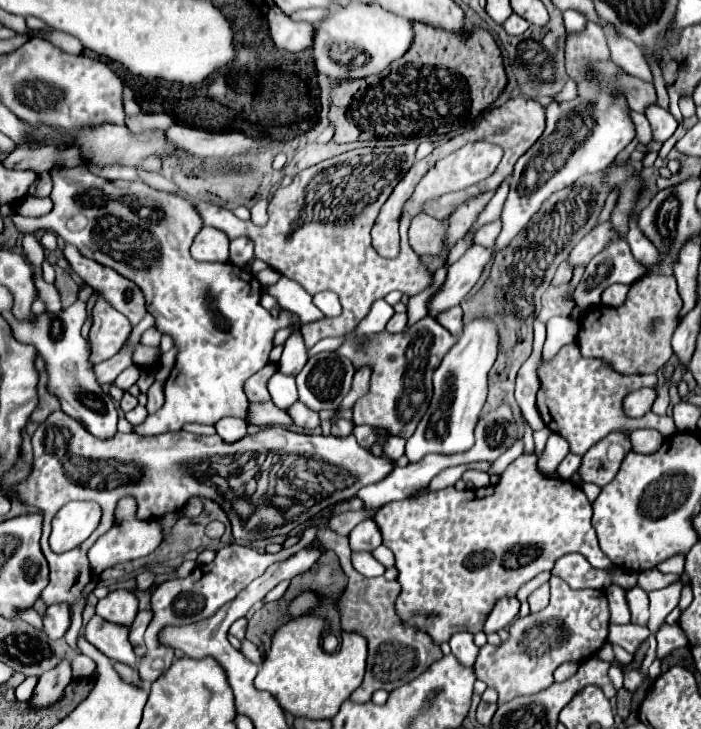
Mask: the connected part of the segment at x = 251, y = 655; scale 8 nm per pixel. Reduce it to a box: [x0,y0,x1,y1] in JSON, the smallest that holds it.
[241,641,265,663]

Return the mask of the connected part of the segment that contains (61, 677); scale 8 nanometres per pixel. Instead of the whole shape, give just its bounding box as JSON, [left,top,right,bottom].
[33,661,71,707]

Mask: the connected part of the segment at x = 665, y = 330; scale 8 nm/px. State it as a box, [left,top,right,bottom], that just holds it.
[579,273,683,373]

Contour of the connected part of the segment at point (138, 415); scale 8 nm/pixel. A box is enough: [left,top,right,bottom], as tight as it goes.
[125,405,147,425]

